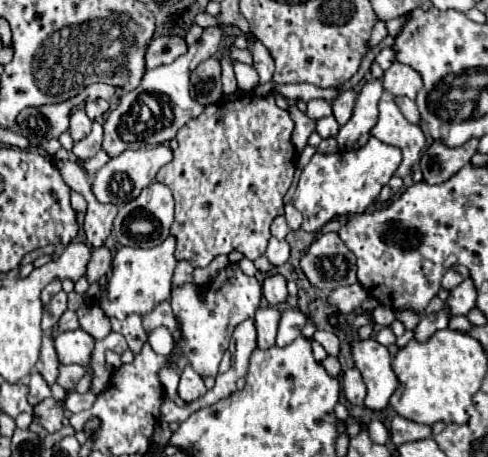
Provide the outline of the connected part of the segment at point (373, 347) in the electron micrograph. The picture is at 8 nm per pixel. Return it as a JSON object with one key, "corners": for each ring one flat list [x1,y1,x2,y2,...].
{"corners":[[374,339,352,343,354,365,362,373,366,383,366,407,370,411,382,411,390,405,392,393,398,389,398,377,390,365,390,353]]}

